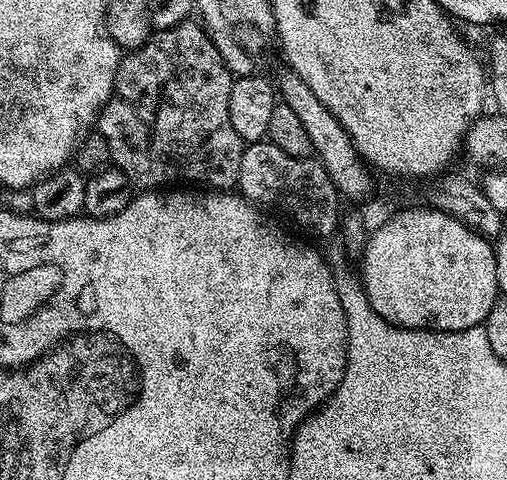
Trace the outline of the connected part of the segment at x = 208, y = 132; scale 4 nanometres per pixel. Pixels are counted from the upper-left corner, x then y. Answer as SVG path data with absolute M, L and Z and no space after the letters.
M186 21L174 27L168 27L166 31L157 31L150 34L149 40L142 47L128 52L117 67L117 76L113 86L115 94L105 102L104 109L101 110L101 114L97 117L95 131L96 134L103 137L103 141L107 141L112 166L119 168L129 178L129 182L133 184L134 188L165 189L168 183L173 182L177 182L177 185L197 185L193 183L202 183L202 188L205 189L233 189L237 187L239 161L241 160L241 154L245 152L246 144L241 142L239 133L235 133L235 128L231 126L229 102L231 101L231 89L233 88L235 76L223 61L219 49L215 49L215 45L209 40L209 35L206 33L204 26L194 23L193 21Z

